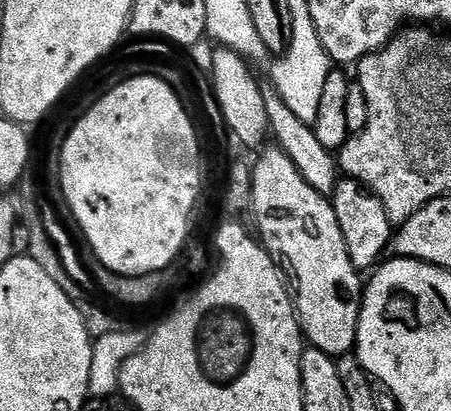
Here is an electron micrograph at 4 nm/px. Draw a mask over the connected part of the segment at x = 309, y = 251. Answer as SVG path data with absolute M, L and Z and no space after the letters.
M277 146L270 147L267 147L261 153L263 156L252 164L252 219L258 223L257 235L260 237L260 243L292 281L294 311L298 313L298 324L302 327L305 343L335 358L351 355L358 343L364 280L358 277L361 276L360 270L352 262L352 258L348 258L348 246L344 242L340 222L336 222L333 203L316 190L312 190L308 182L304 182L300 170L292 166L292 158L288 158L288 154L284 154Z

